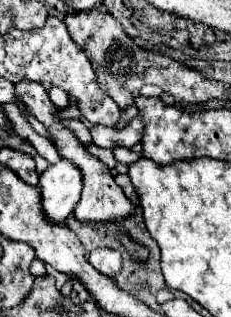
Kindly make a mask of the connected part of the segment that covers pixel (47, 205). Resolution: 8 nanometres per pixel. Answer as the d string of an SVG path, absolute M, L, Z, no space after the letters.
M68 161L50 165L40 175L40 205L50 223L64 223L82 191L82 173Z

